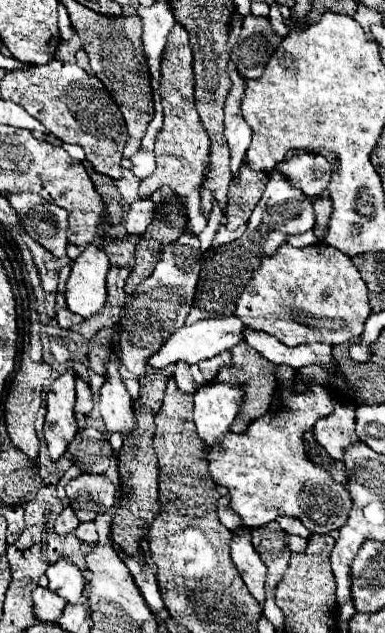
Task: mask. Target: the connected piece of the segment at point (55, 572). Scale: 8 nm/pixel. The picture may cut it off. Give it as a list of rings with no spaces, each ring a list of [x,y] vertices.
[[[60,559],[58,563],[50,565],[46,571],[48,589],[66,599],[66,603],[76,603],[84,591],[84,577],[78,567]]]

